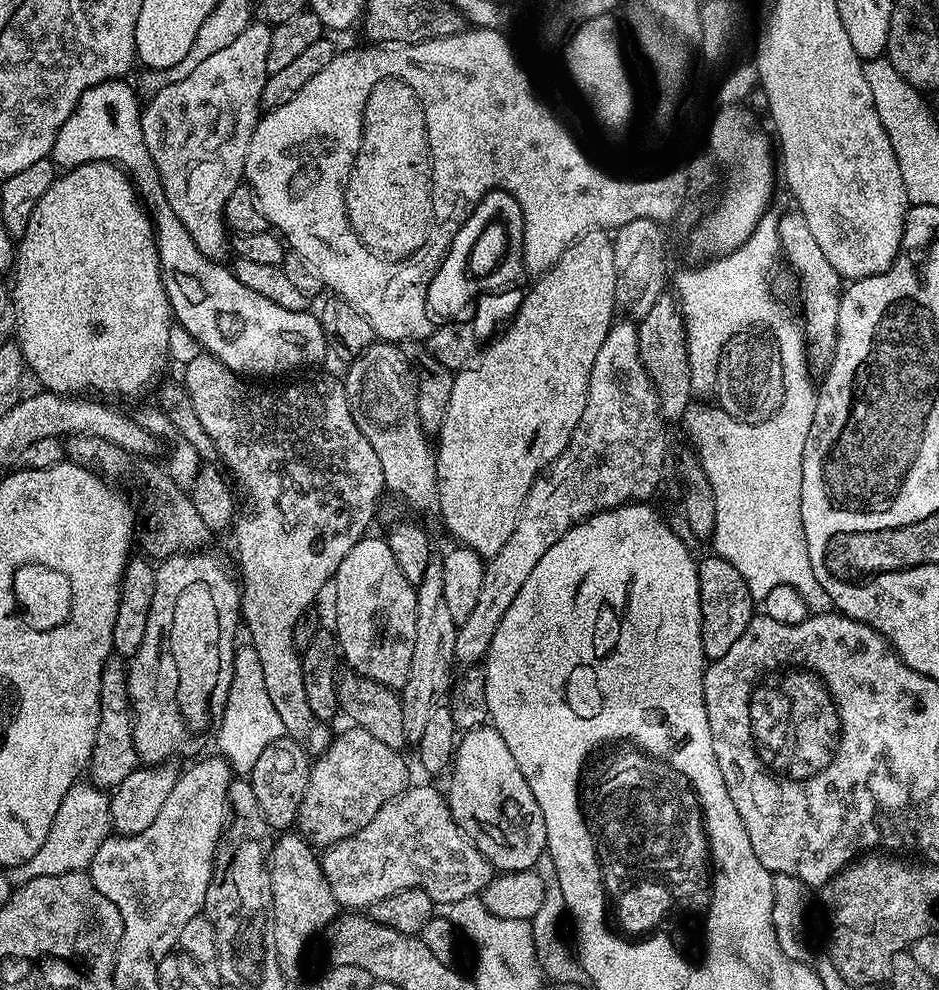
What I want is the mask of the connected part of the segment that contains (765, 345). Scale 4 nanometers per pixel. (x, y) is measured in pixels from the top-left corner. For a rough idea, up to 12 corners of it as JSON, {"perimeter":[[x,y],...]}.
{"perimeter":[[737,331],[719,349],[718,407],[757,424],[784,397],[767,335]]}

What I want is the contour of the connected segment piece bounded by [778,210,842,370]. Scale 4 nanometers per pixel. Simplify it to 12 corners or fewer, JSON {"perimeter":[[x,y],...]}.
{"perimeter":[[799,210],[778,222],[800,279],[808,363],[836,353],[842,278]]}

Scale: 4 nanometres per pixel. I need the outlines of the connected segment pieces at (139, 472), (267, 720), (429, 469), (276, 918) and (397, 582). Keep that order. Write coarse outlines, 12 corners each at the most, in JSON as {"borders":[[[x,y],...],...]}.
{"borders":[[[93,436],[64,454],[109,482],[144,488],[143,555],[207,549],[189,493],[148,458]],[[236,649],[215,751],[251,777],[270,742],[285,739],[262,662]],[[373,342],[342,376],[350,414],[412,508],[436,454],[403,351]],[[292,830],[268,857],[274,946],[292,974],[337,919],[317,849]],[[365,535],[334,577],[342,660],[403,689],[416,589]]]}

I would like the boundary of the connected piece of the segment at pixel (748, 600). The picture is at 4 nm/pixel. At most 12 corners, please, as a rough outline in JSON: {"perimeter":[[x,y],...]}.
{"perimeter":[[726,558],[697,563],[702,650],[722,658],[752,621],[746,578]]}

